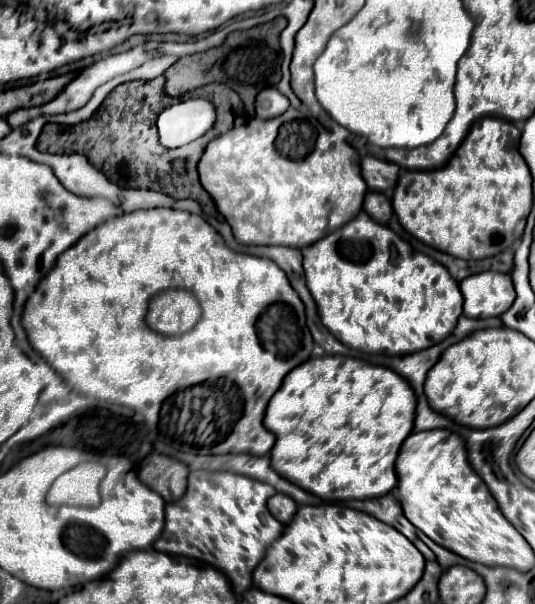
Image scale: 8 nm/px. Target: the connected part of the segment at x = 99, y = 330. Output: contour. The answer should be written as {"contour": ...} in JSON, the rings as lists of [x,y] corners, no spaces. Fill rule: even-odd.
{"contour":[[[145,209],[145,211],[123,213],[119,217],[113,217],[105,223],[97,225],[89,233],[85,233],[73,247],[69,247],[65,253],[61,253],[57,257],[53,269],[39,281],[37,289],[29,295],[29,299],[25,301],[21,325],[27,333],[33,349],[43,355],[43,359],[67,381],[67,385],[71,389],[77,389],[77,393],[87,395],[87,397],[91,395],[95,399],[117,403],[117,405],[127,405],[127,407],[139,411],[145,417],[149,431],[157,431],[157,435],[163,441],[169,441],[177,449],[187,449],[187,451],[193,449],[195,455],[219,455],[219,453],[265,455],[265,453],[269,453],[273,449],[275,435],[263,427],[263,415],[265,415],[267,403],[273,397],[273,393],[281,387],[283,377],[297,365],[307,361],[313,351],[313,339],[305,325],[303,303],[297,297],[297,293],[293,291],[293,287],[289,285],[285,273],[271,259],[263,259],[263,257],[238,253],[229,249],[225,245],[223,237],[203,217],[187,213],[187,211],[177,211],[177,209]],[[174,288],[191,289],[199,297],[199,303],[202,301],[203,317],[201,317],[199,325],[195,325],[195,329],[191,329],[191,333],[187,333],[183,337],[161,337],[145,325],[147,303],[155,293],[159,293],[163,289]]]}

